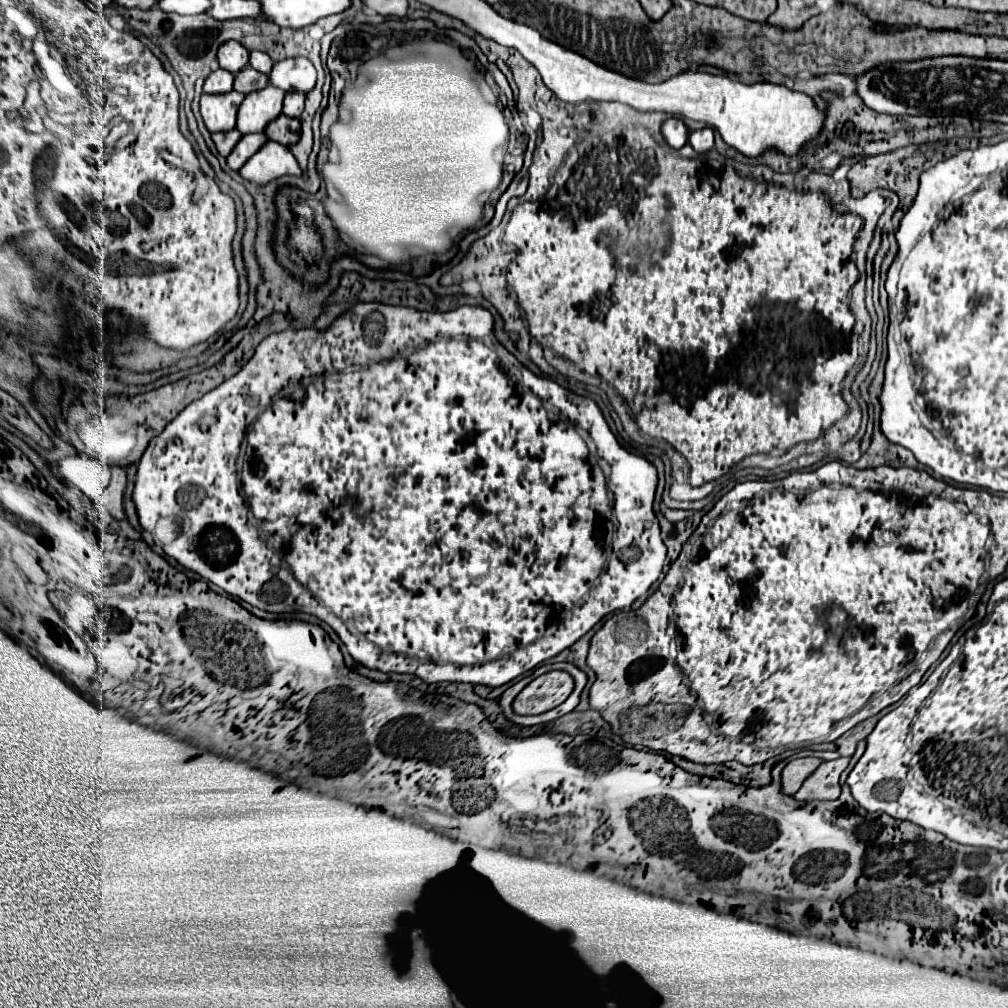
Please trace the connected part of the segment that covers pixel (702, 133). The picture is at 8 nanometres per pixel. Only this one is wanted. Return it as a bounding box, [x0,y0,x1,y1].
[688,127,714,153]

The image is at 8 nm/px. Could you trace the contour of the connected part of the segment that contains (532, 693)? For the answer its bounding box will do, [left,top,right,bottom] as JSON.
[514,671,574,715]

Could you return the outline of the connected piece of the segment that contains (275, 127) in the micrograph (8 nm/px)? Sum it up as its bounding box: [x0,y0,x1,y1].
[266,115,300,145]

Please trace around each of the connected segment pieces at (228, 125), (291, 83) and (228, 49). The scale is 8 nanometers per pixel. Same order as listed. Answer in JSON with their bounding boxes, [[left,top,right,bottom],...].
[[200,91,244,133],[270,57,316,93],[218,41,248,73]]

